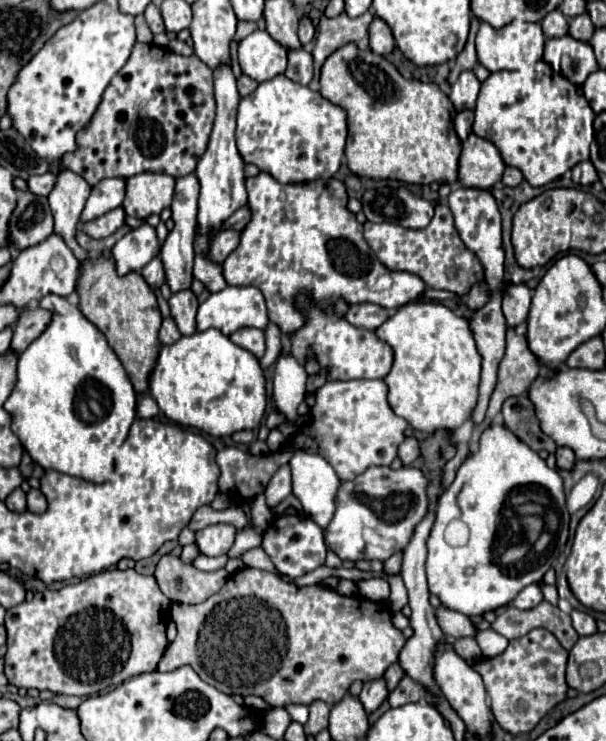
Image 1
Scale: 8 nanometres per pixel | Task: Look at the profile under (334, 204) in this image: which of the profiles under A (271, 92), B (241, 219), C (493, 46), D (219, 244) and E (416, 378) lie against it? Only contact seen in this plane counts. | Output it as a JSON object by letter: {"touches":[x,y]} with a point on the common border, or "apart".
{"A":{"touches":[294,183]},"B":{"touches":[250,217]},"C":"apart","D":{"touches":[235,248]},"E":{"touches":[408,303]}}

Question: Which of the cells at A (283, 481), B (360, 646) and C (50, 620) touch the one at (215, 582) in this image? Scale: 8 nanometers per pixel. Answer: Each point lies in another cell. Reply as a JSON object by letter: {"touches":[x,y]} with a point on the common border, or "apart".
{"A":"apart","B":{"touches":[206,599]},"C":{"touches":[160,589]}}

